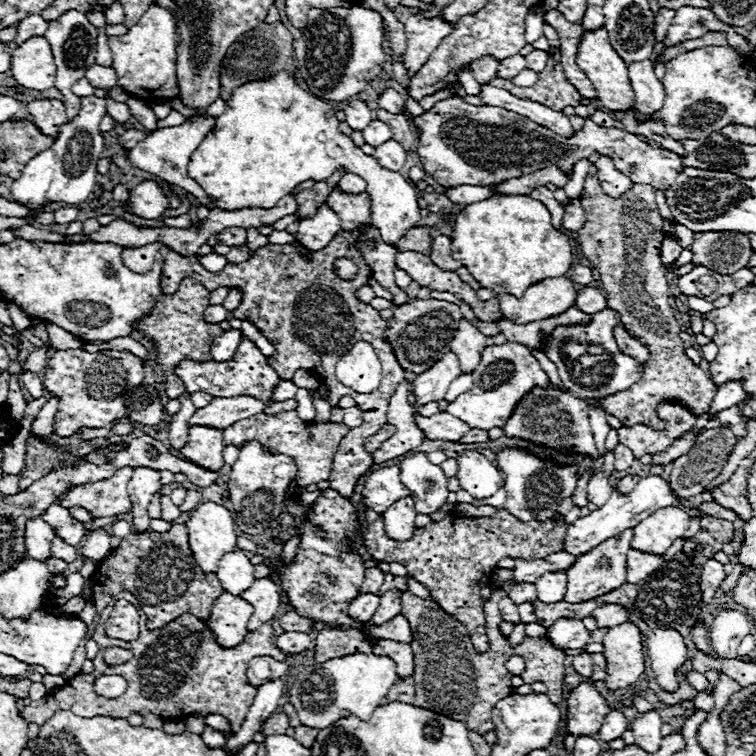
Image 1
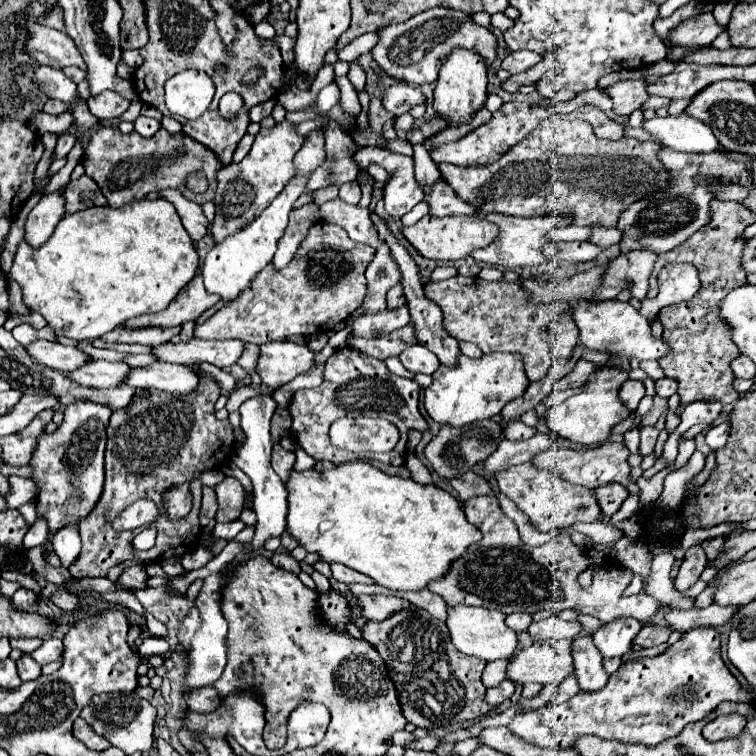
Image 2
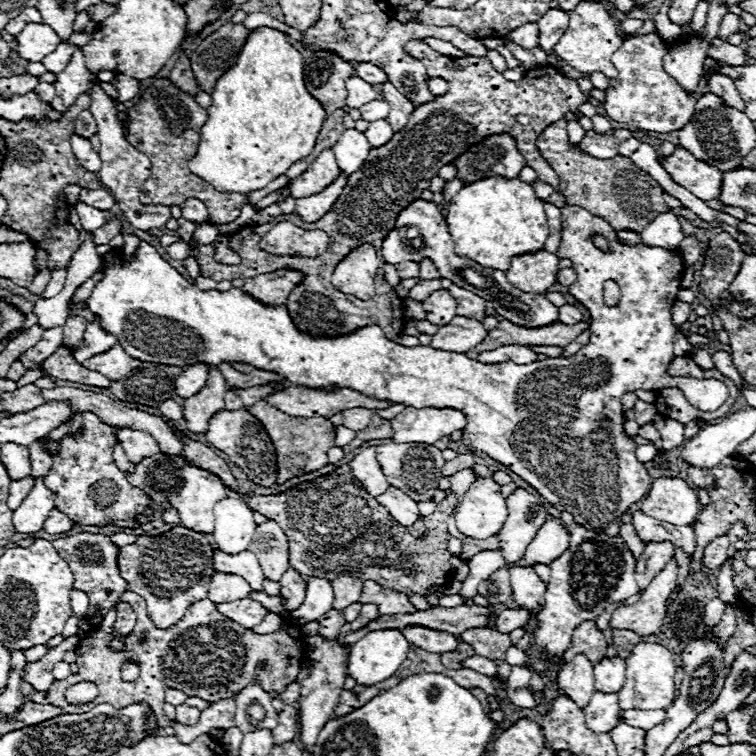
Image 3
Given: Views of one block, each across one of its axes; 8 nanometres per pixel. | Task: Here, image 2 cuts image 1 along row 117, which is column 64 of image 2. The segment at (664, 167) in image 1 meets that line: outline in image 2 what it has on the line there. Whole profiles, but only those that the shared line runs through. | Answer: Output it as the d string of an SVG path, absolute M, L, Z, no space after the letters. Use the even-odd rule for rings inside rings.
M72 402L64 410L64 422L58 426L54 434L46 434L38 440L38 446L34 450L34 456L30 460L34 474L32 478L38 480L40 492L36 498L36 510L38 516L44 516L48 520L50 528L50 538L52 534L62 528L64 524L76 524L82 516L92 512L96 506L96 500L100 498L102 484L104 484L104 448L106 448L106 426L110 424L112 410L104 408L102 404L96 402Z

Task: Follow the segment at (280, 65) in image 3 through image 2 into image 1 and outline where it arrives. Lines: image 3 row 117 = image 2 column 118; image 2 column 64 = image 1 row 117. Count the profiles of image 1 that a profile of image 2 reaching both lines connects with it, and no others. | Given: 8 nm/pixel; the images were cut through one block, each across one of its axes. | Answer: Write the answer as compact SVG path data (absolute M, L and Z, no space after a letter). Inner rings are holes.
M278 72L270 78L246 82L244 86L236 88L226 102L224 114L216 118L216 126L204 142L194 150L188 162L188 176L194 178L200 186L204 186L206 194L216 198L216 206L222 210L240 210L240 208L272 208L276 202L290 194L292 188L306 180L326 180L334 170L342 168L352 170L352 174L360 174L368 186L366 194L370 196L372 204L372 224L380 230L380 238L386 244L396 244L410 228L416 226L420 220L420 206L416 198L416 188L410 186L398 172L380 168L374 156L364 154L350 136L338 130L336 110L326 104L324 100L304 92L296 80L288 72Z

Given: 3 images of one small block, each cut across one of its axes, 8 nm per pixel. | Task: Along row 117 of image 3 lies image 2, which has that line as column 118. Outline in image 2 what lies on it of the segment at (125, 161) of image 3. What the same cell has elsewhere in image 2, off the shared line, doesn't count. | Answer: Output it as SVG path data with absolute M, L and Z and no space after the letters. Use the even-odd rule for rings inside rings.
M106 90L106 92L98 94L98 96L90 96L88 106L90 106L92 114L98 116L100 120L110 120L110 118L122 116L128 110L130 102L126 98L122 98L122 96L118 96L116 92Z

